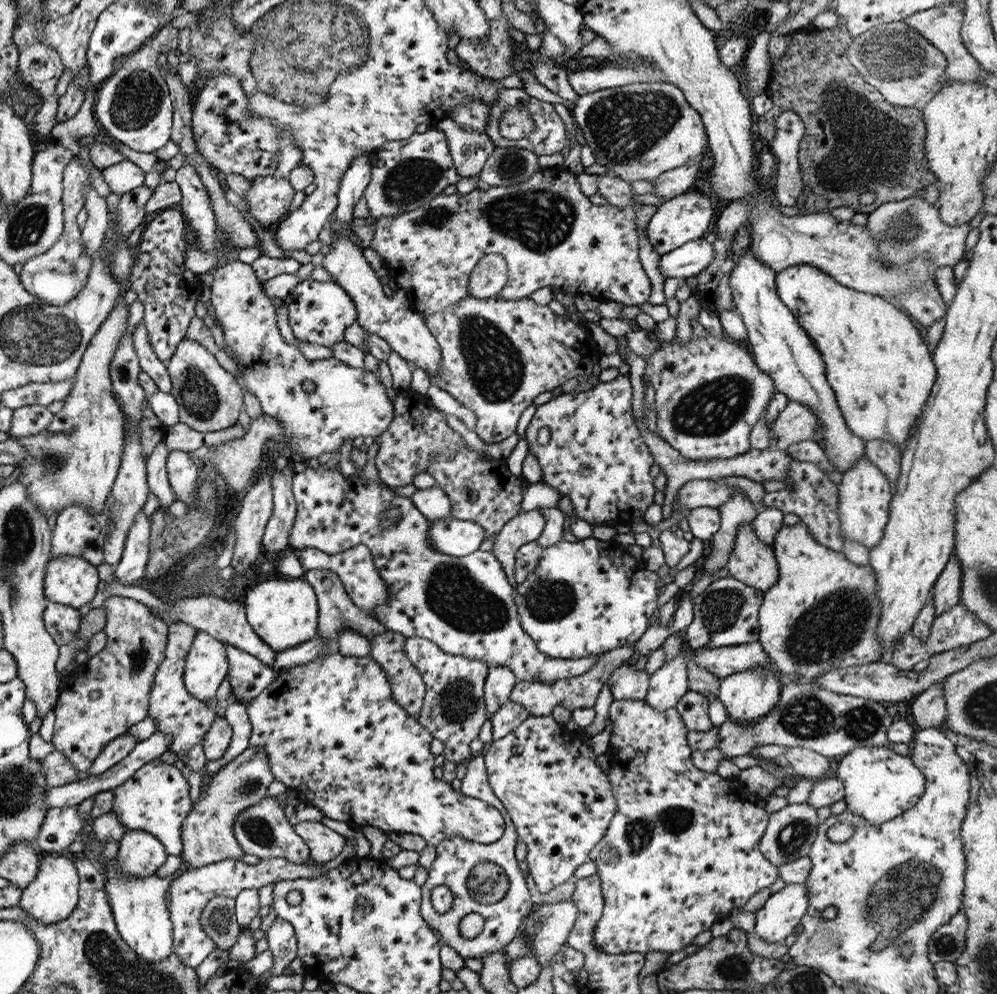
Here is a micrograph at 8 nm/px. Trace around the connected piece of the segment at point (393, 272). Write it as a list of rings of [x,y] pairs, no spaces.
[[[557,167],[550,169],[541,169],[535,172],[520,184],[512,186],[495,186],[486,189],[474,189],[468,194],[454,193],[452,195],[438,195],[428,202],[423,202],[420,207],[396,216],[396,218],[378,218],[374,224],[374,236],[370,240],[370,248],[373,248],[388,264],[388,272],[391,280],[396,281],[401,289],[404,298],[412,302],[414,309],[421,315],[431,314],[431,312],[442,312],[445,308],[460,302],[463,298],[471,295],[469,291],[469,276],[472,269],[478,264],[478,261],[487,254],[499,254],[504,258],[508,267],[508,278],[506,284],[502,287],[497,296],[502,300],[518,300],[529,298],[532,292],[536,292],[538,288],[551,286],[556,291],[577,293],[585,290],[587,294],[600,296],[603,300],[618,301],[625,305],[641,305],[648,300],[651,286],[650,279],[646,275],[640,258],[638,257],[638,232],[636,231],[636,214],[635,207],[612,207],[593,204],[589,196],[585,196],[578,184],[577,175],[572,173],[566,167]]]

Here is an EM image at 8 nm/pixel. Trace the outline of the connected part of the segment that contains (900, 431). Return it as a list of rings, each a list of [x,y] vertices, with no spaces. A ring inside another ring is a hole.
[[[809,264],[786,267],[777,272],[775,285],[780,300],[794,313],[822,354],[827,381],[834,390],[847,427],[866,442],[880,439],[904,447],[937,377],[932,353],[910,317],[883,297],[844,286]]]

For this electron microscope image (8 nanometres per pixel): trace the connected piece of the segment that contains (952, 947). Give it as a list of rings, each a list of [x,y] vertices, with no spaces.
[[[964,911],[955,914],[946,924],[931,934],[928,948],[930,962],[955,962],[965,951],[969,920]]]

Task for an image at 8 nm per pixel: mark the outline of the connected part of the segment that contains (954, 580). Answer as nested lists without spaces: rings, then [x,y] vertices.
[[[951,556],[931,593],[934,596],[935,616],[960,603],[960,585],[962,585],[962,570],[958,558]]]

